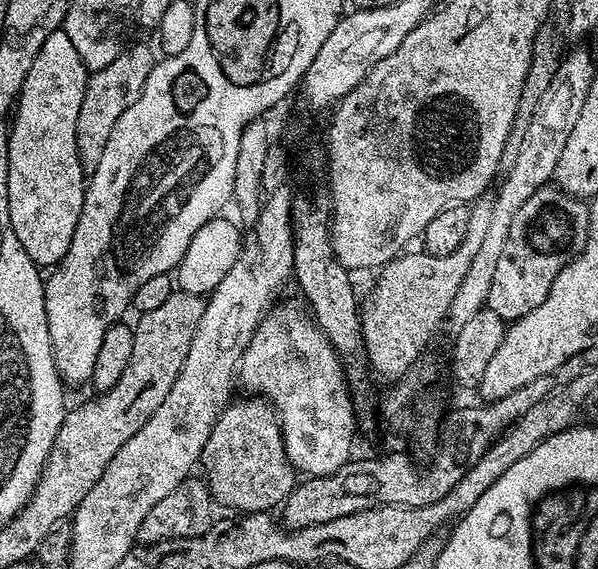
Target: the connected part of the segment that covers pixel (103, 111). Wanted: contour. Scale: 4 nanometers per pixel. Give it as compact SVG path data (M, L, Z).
M134 44L123 47L122 53L104 70L90 72L84 90L84 102L80 102L80 118L76 118L76 146L80 154L82 169L87 174L100 166L100 158L104 154L104 146L108 142L108 134L112 134L112 126L120 122L120 114L140 98L140 90L144 90L144 82L148 82L148 74L152 74L156 63L156 52L146 44Z

